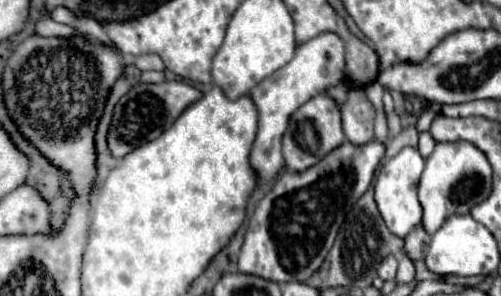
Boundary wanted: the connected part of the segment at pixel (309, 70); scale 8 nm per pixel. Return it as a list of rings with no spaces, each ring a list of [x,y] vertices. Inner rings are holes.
[[[323,32],[317,38],[311,38],[309,42],[303,42],[295,50],[295,58],[259,82],[249,96],[257,104],[259,110],[259,132],[253,142],[251,150],[251,166],[259,174],[259,182],[271,180],[281,168],[283,168],[283,154],[281,154],[281,138],[289,124],[291,114],[303,106],[309,98],[341,86],[345,82],[345,44],[335,32]]]

